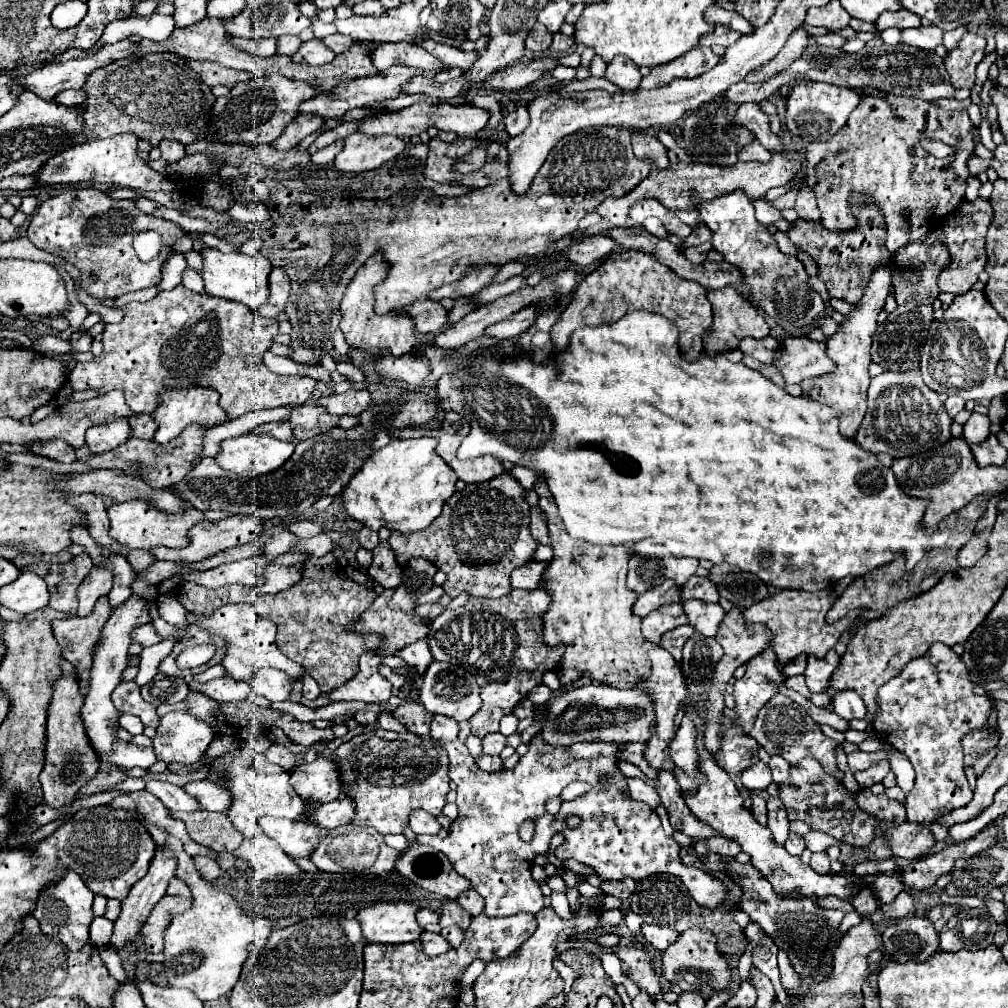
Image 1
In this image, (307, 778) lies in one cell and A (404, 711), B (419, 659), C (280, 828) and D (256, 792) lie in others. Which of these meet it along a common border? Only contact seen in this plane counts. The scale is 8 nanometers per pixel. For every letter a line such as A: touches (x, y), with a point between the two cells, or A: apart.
A: apart
B: apart
C: apart
D: touches (295, 789)

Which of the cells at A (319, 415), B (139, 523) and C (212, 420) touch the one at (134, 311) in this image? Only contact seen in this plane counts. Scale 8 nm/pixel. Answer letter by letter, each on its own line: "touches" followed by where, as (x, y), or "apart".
A: touches (309, 396)
B: apart
C: touches (190, 388)

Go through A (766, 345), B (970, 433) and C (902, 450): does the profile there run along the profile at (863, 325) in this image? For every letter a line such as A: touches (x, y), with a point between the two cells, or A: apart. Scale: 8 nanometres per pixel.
A: apart
B: apart
C: touches (866, 408)

